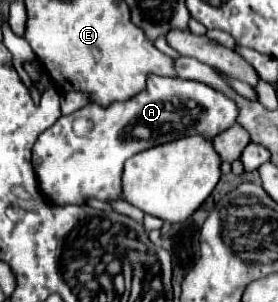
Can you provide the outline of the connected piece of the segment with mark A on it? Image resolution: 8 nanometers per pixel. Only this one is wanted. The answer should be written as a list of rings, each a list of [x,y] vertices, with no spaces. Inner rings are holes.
[[[151,74],[145,90],[127,102],[115,102],[107,108],[87,104],[75,114],[61,116],[37,138],[33,146],[33,168],[39,190],[47,202],[53,202],[55,206],[83,206],[89,198],[105,202],[125,200],[121,190],[121,166],[127,158],[191,134],[213,138],[231,128],[237,114],[239,110],[235,102],[205,84]],[[77,118],[93,122],[93,128],[85,136],[73,132],[73,120]]]

